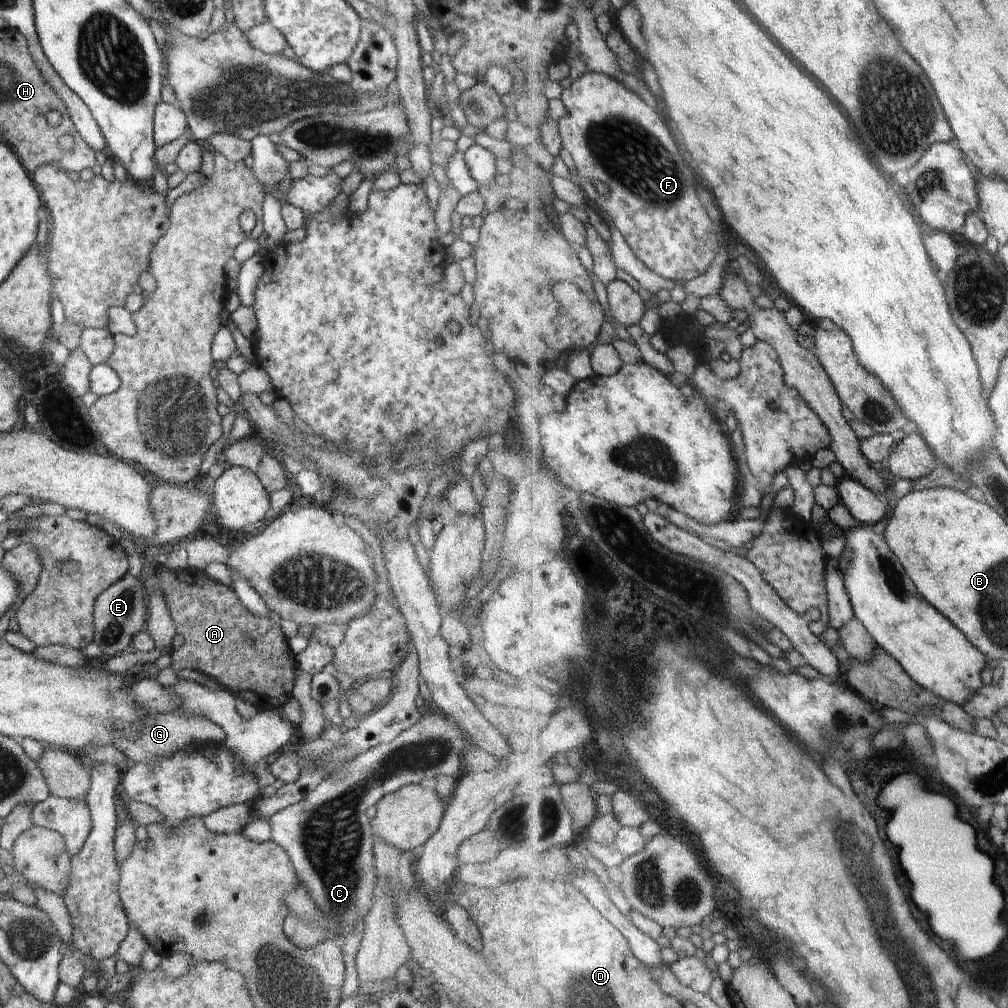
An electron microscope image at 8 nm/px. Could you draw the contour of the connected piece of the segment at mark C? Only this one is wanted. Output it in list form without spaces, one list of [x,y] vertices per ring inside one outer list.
[[[428,714],[428,716],[420,718],[414,726],[401,732],[392,742],[388,744],[379,744],[377,747],[368,750],[368,752],[357,756],[354,760],[344,763],[343,767],[340,767],[337,771],[328,775],[312,792],[309,792],[304,800],[273,814],[267,820],[271,828],[271,839],[286,851],[295,873],[297,874],[298,880],[308,889],[313,903],[318,906],[319,909],[322,909],[329,919],[334,919],[337,922],[340,938],[344,939],[348,934],[351,934],[358,919],[364,918],[374,904],[373,892],[377,886],[377,876],[375,872],[375,856],[373,853],[374,830],[372,829],[372,821],[367,817],[368,808],[376,806],[377,802],[383,796],[392,794],[406,785],[418,785],[424,778],[436,778],[436,776],[440,776],[440,774],[448,774],[448,776],[455,778],[455,774],[463,767],[462,756],[464,756],[470,745],[466,734],[463,730],[460,730],[460,727],[453,722],[451,717],[444,718],[444,716],[438,716],[438,714]]]

